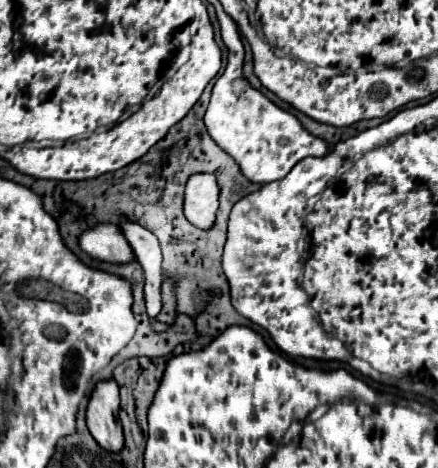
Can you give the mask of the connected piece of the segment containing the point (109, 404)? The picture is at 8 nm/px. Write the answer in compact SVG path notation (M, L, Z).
M114 379L98 383L88 403L86 423L92 437L106 451L124 449L124 431L118 421L118 409L120 409L120 397Z

